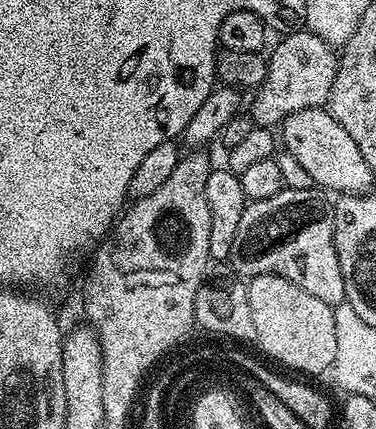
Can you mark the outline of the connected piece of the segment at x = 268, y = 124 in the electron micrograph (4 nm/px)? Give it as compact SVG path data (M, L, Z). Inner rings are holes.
M298 30L282 35L278 40L281 41L274 46L273 53L268 53L267 56L269 69L265 75L265 81L261 83L260 88L252 93L253 112L251 111L251 119L254 125L262 128L273 128L280 125L285 117L295 114L299 110L322 107L329 99L331 86L335 82L335 74L337 73L339 56L334 45L323 42L323 38L319 38L314 32Z

